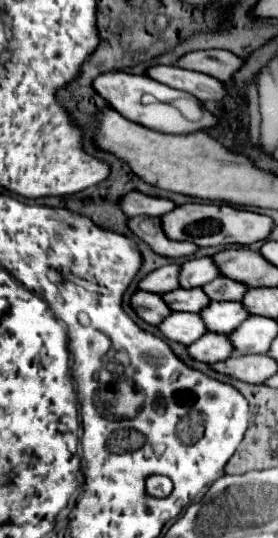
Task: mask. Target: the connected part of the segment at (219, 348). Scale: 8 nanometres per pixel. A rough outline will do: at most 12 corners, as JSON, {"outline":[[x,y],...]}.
{"outline":[[204,333],[188,347],[188,355],[200,363],[228,359],[226,335]]}

